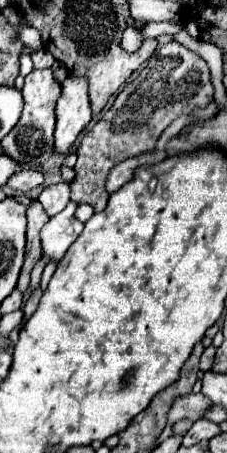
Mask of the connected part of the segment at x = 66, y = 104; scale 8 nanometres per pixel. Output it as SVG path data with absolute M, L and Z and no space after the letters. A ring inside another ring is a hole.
M67 77L61 83L63 93L55 109L55 149L59 153L69 153L77 135L91 121L91 101L87 85L87 77Z

